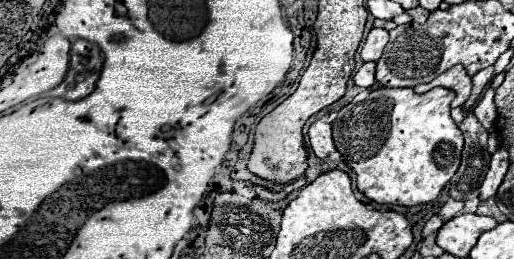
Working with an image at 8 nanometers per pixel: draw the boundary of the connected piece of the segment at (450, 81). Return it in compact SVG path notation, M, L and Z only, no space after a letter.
M454 66L454 68L448 68L446 72L442 72L440 76L436 76L432 82L428 84L420 84L416 86L414 90L416 92L428 92L430 88L436 88L436 86L444 86L444 88L450 88L456 92L456 98L452 102L452 106L462 106L468 98L470 98L470 92L472 92L472 78L468 76L468 72L464 70L464 66Z

